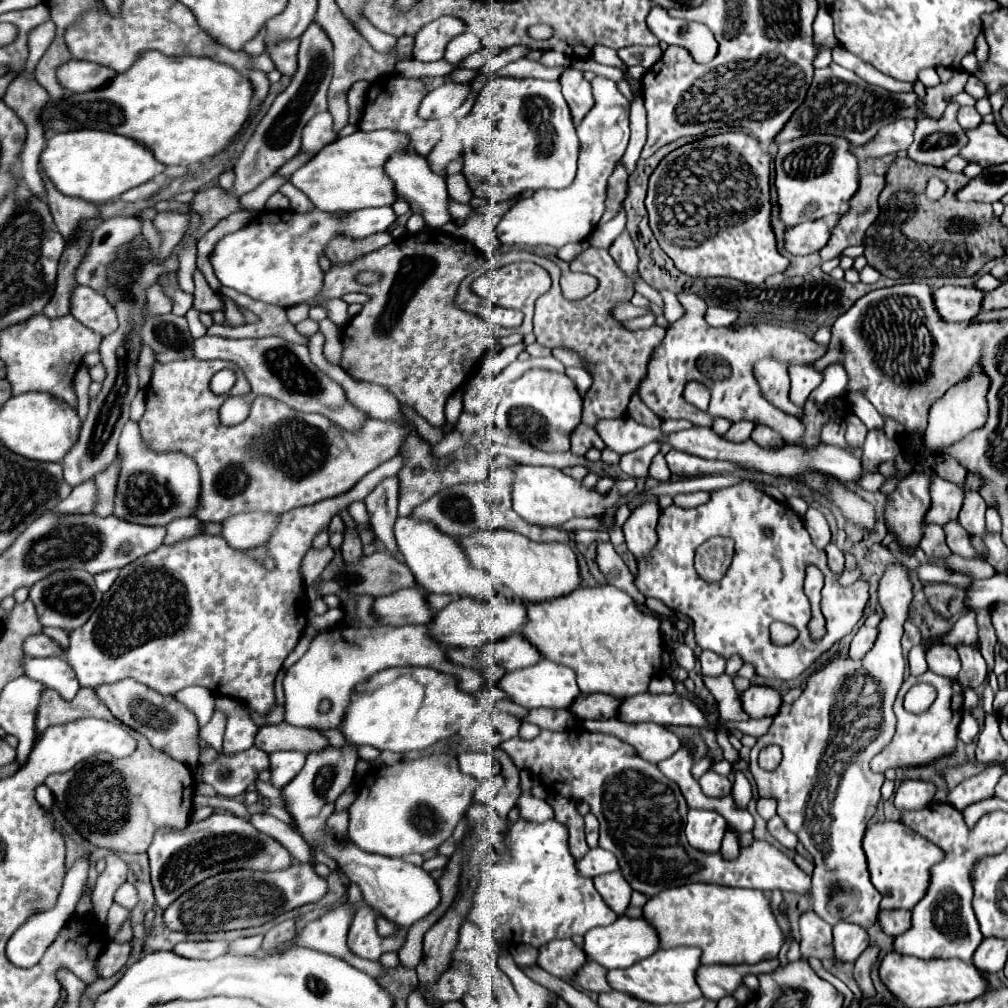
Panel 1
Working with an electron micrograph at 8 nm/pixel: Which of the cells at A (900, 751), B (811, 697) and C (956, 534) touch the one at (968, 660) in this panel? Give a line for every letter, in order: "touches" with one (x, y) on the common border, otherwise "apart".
A: touches (959, 684)
B: apart
C: apart

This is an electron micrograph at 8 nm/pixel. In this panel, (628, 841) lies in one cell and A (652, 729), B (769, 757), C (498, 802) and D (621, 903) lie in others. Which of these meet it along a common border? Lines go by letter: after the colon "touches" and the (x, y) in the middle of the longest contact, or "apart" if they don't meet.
A: touches (622, 741)
B: apart
C: touches (510, 758)
D: touches (625, 879)

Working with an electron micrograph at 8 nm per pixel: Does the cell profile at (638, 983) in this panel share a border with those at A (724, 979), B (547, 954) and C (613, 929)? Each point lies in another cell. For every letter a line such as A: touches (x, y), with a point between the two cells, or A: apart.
A: touches (696, 981)
B: apart
C: touches (636, 962)

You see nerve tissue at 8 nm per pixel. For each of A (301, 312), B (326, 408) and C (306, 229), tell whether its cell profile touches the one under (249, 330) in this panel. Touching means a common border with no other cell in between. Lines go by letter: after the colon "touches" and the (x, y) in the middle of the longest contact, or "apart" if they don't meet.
A: touches (288, 318)
B: touches (258, 337)
C: touches (252, 297)

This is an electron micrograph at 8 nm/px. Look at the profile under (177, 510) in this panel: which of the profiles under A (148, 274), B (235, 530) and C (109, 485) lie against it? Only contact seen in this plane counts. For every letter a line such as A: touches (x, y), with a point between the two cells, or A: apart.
A: touches (120, 436)
B: apart
C: touches (117, 483)

